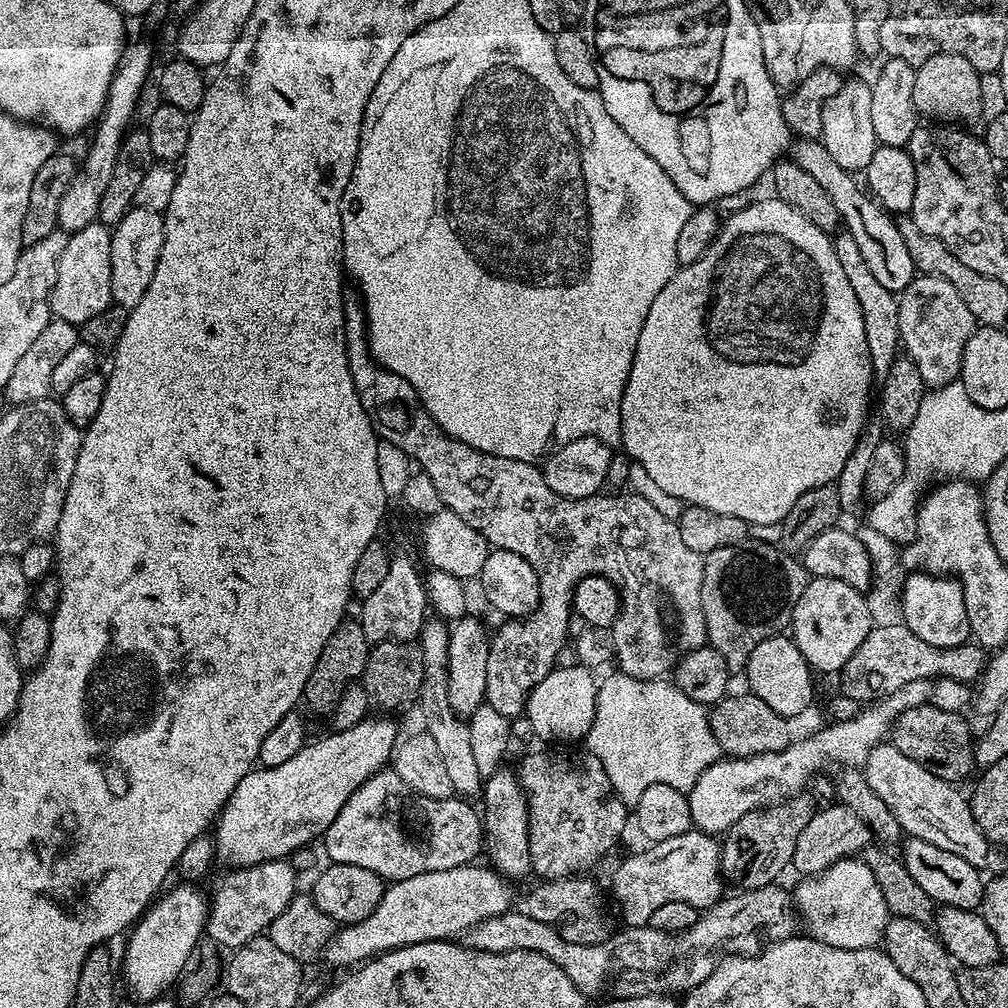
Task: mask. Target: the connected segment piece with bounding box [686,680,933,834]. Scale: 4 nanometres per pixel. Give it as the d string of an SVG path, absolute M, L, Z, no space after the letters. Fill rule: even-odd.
M931 680L906 682L906 686L894 690L894 694L861 707L856 716L845 721L828 722L825 728L818 729L813 736L805 740L793 739L778 752L717 760L686 793L691 823L699 831L723 834L730 826L734 826L734 822L738 822L738 818L759 808L771 808L774 804L789 800L791 796L803 793L804 783L815 772L823 770L824 760L829 760L835 766L860 768L866 762L870 750L879 748L891 733L900 715L914 706L929 703L932 686Z

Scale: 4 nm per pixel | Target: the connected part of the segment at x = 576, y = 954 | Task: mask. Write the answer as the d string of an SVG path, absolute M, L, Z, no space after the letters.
M509 910L496 917L478 922L463 934L462 943L465 948L473 948L479 952L506 954L514 950L530 950L542 954L546 958L550 958L550 962L554 962L554 966L558 966L558 970L566 973L566 978L570 978L570 982L574 982L574 986L582 995L595 998L607 986L611 976L616 976L619 972L624 971L652 972L656 967L659 969L673 951L673 941L665 932L659 932L647 926L625 927L623 931L613 931L608 939L600 944L579 945L566 942L566 939L558 934L558 930L546 925L545 922L538 922L537 919L530 918L530 914L526 911Z

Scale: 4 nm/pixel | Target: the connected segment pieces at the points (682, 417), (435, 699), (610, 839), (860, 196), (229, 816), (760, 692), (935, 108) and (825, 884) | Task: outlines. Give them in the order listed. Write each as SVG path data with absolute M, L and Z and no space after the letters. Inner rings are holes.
M765 198L745 208L737 207L729 216L732 217L729 220L727 217L721 223L720 233L717 234L712 245L702 254L702 258L698 258L692 264L683 265L672 275L670 282L666 282L666 286L662 290L658 290L658 298L654 298L654 302L650 306L650 314L646 314L646 322L642 322L642 334L638 338L638 346L634 350L634 362L624 387L620 444L622 449L624 448L625 454L629 456L628 460L631 463L642 465L650 477L654 478L655 485L682 500L685 505L697 504L698 506L706 506L706 510L718 510L718 514L734 514L734 518L742 518L749 526L756 526L756 524L776 526L783 522L786 514L790 514L790 506L794 506L794 502L798 502L798 498L802 498L802 494L806 494L806 490L814 490L814 486L833 483L842 474L842 466L846 466L846 458L850 458L854 444L858 442L858 434L864 429L864 421L870 416L868 395L871 392L873 395L874 392L872 363L870 362L870 354L866 350L866 326L862 326L862 310L858 306L858 298L850 286L850 281L846 278L846 274L838 262L838 254L834 254L833 237L818 226L814 226L814 222L810 222L810 218L798 214L798 210L794 210L794 206L775 198Z
M440 618L425 619L418 637L424 663L424 681L420 687L418 709L424 715L423 731L434 738L438 745L442 763L446 766L450 786L453 793L460 798L479 797L482 792L482 777L478 766L474 763L474 754L470 747L470 730L467 723L457 716L450 706L450 690L448 689L448 630L449 625Z
M587 750L581 752L532 752L518 767L520 784L524 788L524 794L528 798L528 841L530 842L530 858L532 859L532 872L544 880L558 880L564 877L575 877L577 874L586 872L586 868L598 863L612 847L620 840L620 835L624 832L624 827L630 824L629 809L623 804L616 792L610 786L610 778L606 778L606 770L602 770L602 762L594 758L594 754Z
M797 139L795 143L791 159L798 166L802 166L806 174L814 174L822 190L830 194L830 202L834 202L834 210L838 210L843 227L854 238L854 242L858 242L866 266L870 266L874 278L878 278L878 282L882 282L886 290L897 294L903 292L905 286L912 281L912 277L917 275L917 271L910 258L910 250L906 250L906 242L902 242L899 223L885 212L861 185L861 189L856 185L857 177L853 173L842 170L842 166L838 166L838 162L834 162L834 158L826 154L824 145L819 139Z
M395 719L364 720L361 724L352 724L333 736L324 736L317 744L305 743L294 758L282 762L282 766L265 768L257 766L234 786L234 794L224 803L214 824L214 852L232 868L248 868L251 864L265 864L271 860L291 857L293 852L307 849L312 839L323 837L324 832L338 818L338 810L346 806L346 798L354 794L373 774L380 771L393 759L398 743Z
M773 634L754 646L754 654L750 654L750 662L746 669L746 677L751 695L762 698L774 714L785 718L800 716L812 704L812 679L814 673L809 668L806 658L798 650L796 643L787 635Z
M940 54L928 58L916 68L914 80L914 106L917 115L932 118L944 124L967 124L981 117L981 73L961 55Z
M849 858L834 862L816 876L805 876L790 895L798 924L811 940L842 950L874 948L885 939L890 913L882 889L874 879L874 870L863 859Z

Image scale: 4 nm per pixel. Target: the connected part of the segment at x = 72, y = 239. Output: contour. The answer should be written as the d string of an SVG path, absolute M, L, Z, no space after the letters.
M102 223L82 226L82 230L71 233L66 242L66 250L62 250L62 258L58 258L58 278L52 291L52 315L55 319L65 320L77 326L85 324L90 318L108 312L112 304L110 290L110 242L112 228Z

